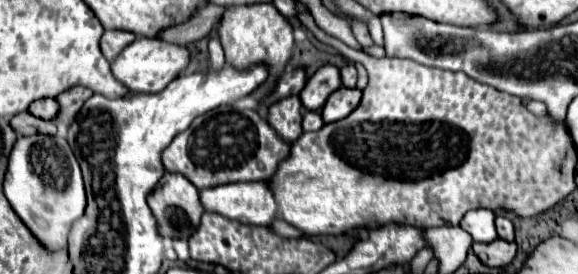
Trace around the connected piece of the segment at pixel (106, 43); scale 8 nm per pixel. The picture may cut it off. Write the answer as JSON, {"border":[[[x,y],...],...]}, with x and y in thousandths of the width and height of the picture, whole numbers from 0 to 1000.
{"border":[[[187,106],[180,113],[176,142],[173,142],[173,179],[180,193],[180,208],[187,223],[194,223],[194,208],[201,208],[201,193],[208,193],[208,179],[215,164],[225,164],[235,142],[232,120],[225,113],[208,113],[208,106]]]}

